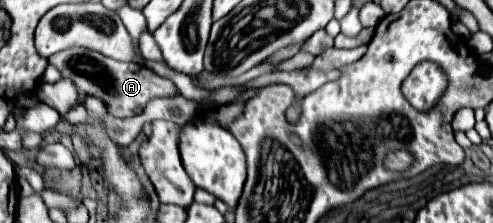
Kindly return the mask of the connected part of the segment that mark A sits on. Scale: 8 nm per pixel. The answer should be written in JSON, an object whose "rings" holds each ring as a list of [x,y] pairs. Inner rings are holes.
{"rings":[[[73,46],[73,48],[61,50],[61,52],[53,54],[49,58],[49,62],[53,62],[59,68],[63,78],[71,78],[83,92],[101,96],[109,104],[111,114],[117,118],[129,118],[129,116],[141,114],[143,108],[147,106],[147,102],[153,98],[179,96],[177,86],[171,80],[157,76],[153,70],[139,66],[139,64],[121,64],[121,62],[107,58],[101,52],[95,52],[89,48]],[[105,84],[109,86],[107,92],[105,92]]]}

